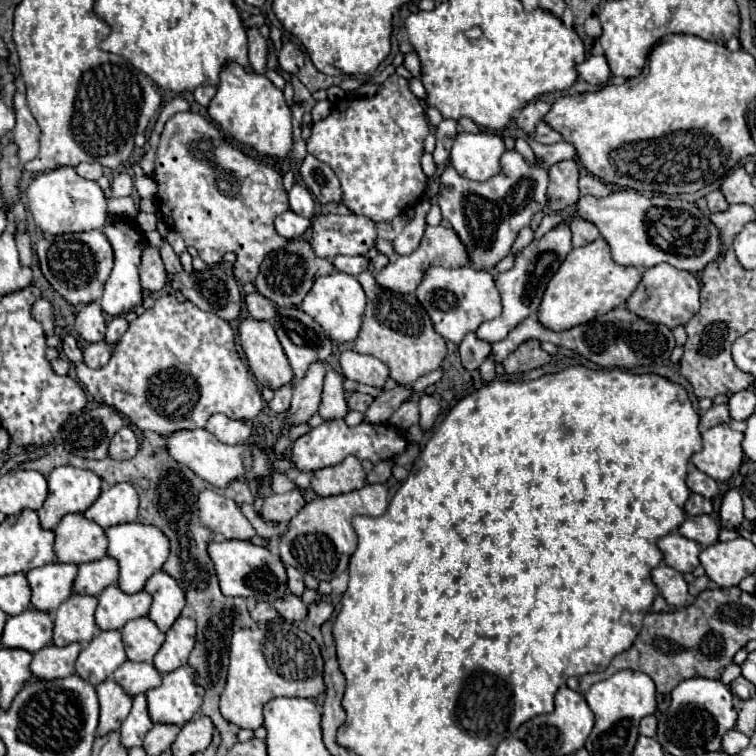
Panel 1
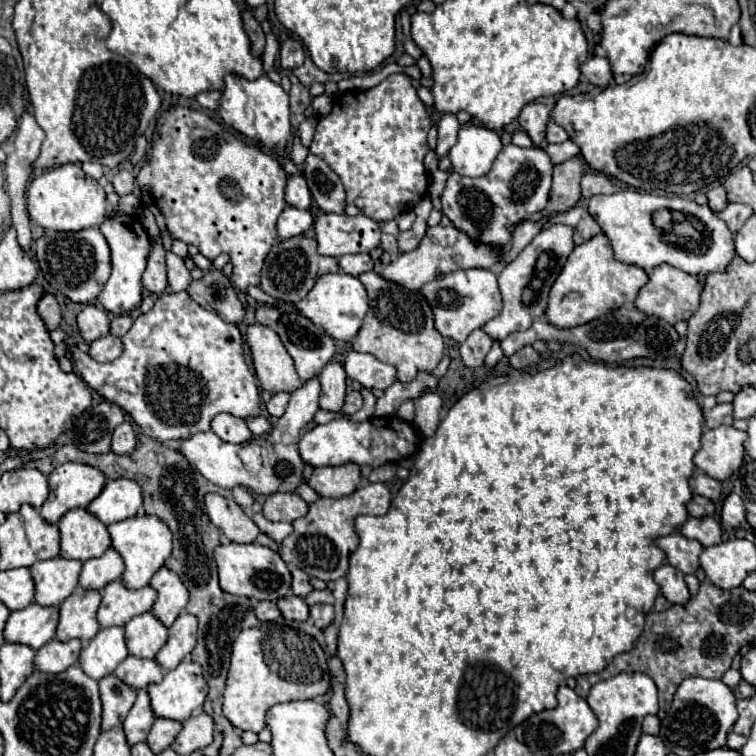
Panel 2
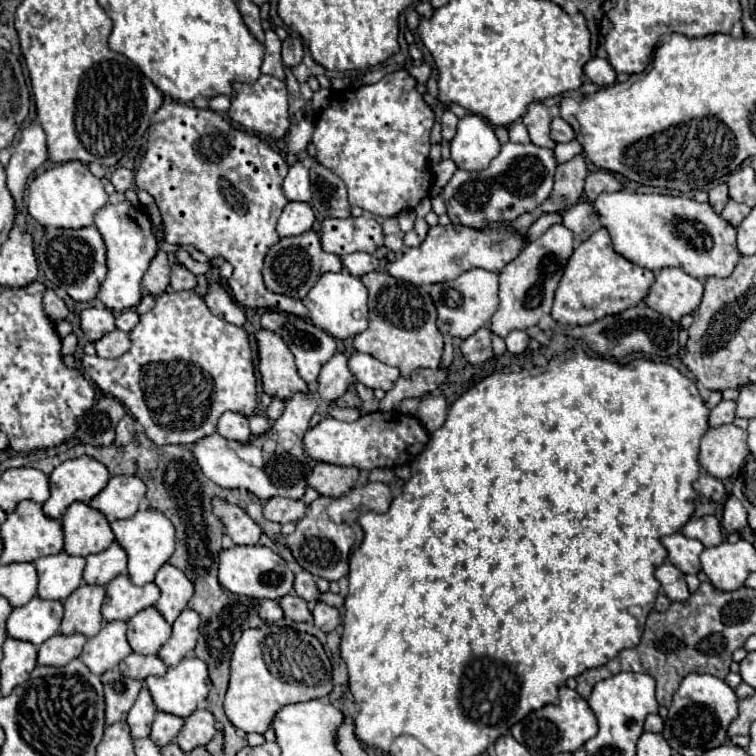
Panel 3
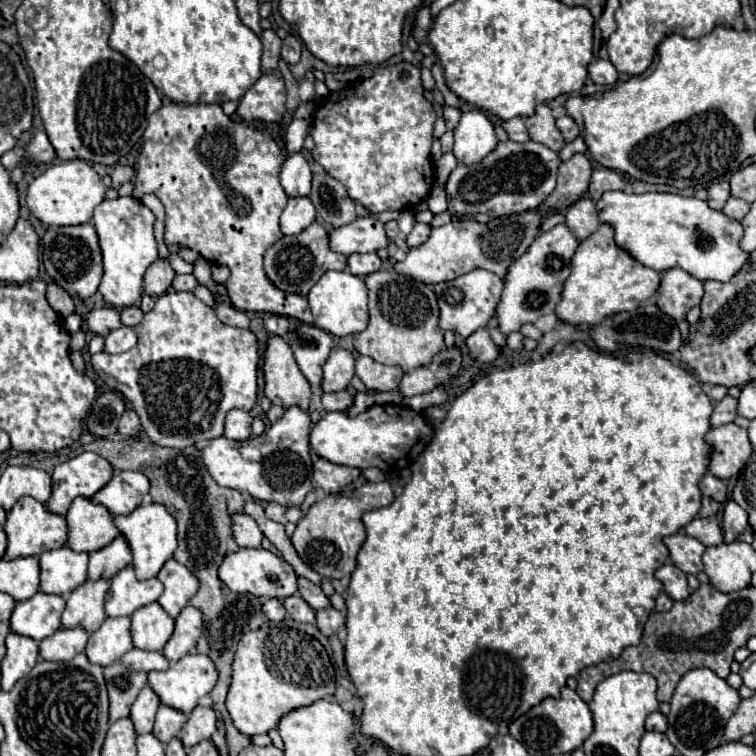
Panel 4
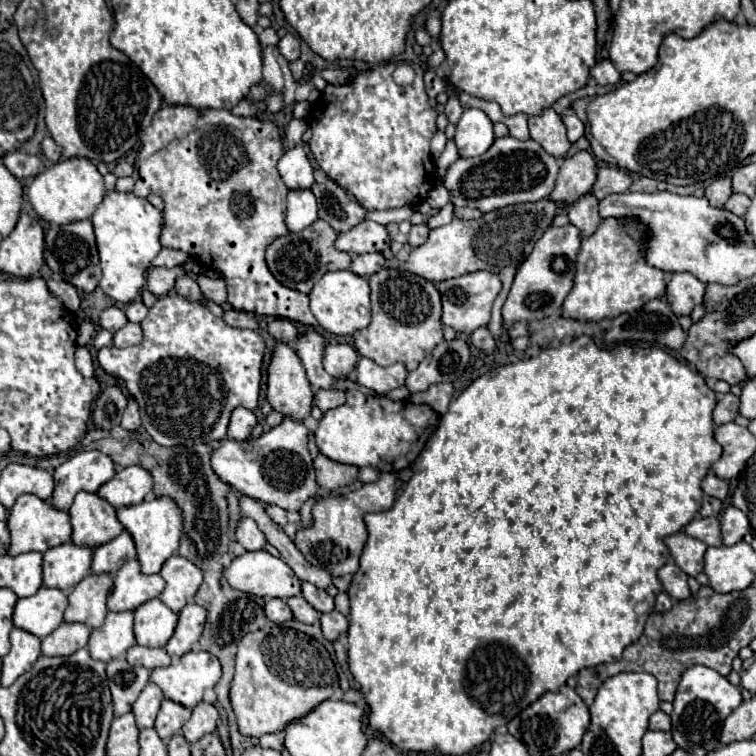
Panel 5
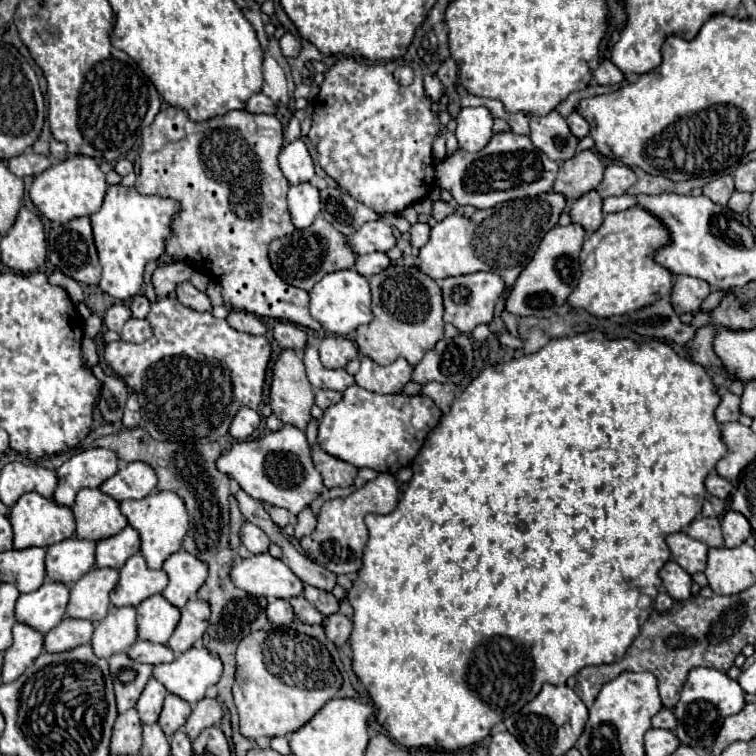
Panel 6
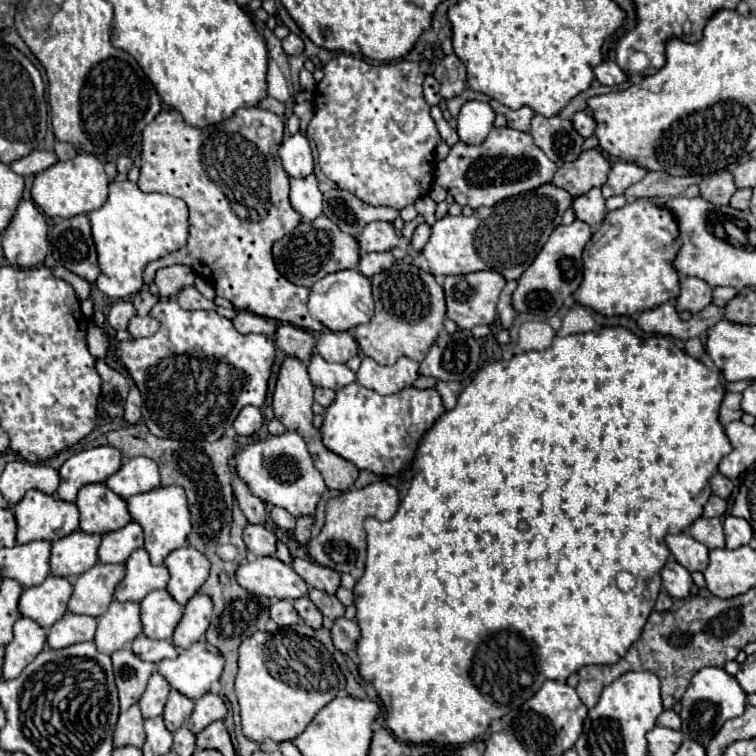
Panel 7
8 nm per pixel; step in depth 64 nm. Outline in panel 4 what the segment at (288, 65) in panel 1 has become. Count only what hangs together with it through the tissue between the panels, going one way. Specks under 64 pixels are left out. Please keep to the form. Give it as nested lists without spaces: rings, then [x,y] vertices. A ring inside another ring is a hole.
[[[288,34],[282,42],[282,60],[286,64],[296,64],[300,60],[300,52],[302,52],[302,42],[300,38]]]

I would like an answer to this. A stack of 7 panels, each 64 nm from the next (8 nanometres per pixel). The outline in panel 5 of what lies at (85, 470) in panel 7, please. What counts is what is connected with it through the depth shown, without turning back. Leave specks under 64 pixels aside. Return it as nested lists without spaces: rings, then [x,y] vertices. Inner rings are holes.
[[[90,450],[80,452],[60,464],[54,470],[54,494],[50,504],[56,510],[70,510],[72,500],[78,492],[96,492],[114,476],[114,464],[110,456]]]

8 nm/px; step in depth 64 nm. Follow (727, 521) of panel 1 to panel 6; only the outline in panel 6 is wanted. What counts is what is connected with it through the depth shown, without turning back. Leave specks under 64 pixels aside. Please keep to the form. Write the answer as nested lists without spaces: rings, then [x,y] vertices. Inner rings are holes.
[[[728,510],[722,516],[722,536],[724,536],[724,546],[726,548],[740,546],[750,534],[752,534],[752,528],[740,512]]]

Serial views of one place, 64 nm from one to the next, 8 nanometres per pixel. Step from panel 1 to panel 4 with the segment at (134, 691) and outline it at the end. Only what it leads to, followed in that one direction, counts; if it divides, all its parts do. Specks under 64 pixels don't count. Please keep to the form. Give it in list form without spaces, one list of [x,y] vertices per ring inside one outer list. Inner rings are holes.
[[[132,648],[120,662],[132,672],[168,670],[168,666],[170,666],[170,662],[162,656],[162,652],[144,652],[138,648]]]

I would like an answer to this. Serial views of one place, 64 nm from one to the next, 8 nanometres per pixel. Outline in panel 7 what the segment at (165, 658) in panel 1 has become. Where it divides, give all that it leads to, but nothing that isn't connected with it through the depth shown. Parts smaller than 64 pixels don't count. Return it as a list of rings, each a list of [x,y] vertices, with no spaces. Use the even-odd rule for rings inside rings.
[[[204,594],[192,596],[184,606],[182,620],[178,622],[172,634],[172,644],[176,648],[188,648],[194,642],[198,642],[208,630],[210,616],[212,616],[212,600],[208,600],[208,596]]]

